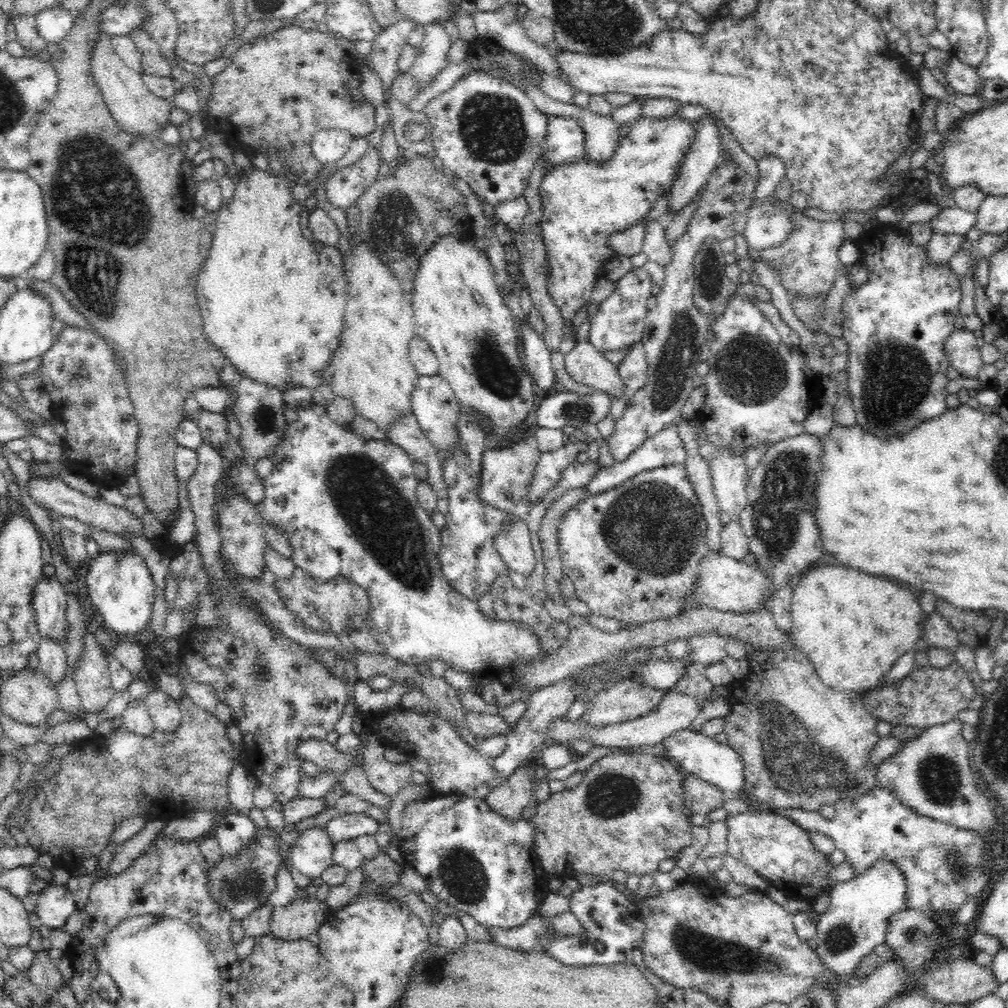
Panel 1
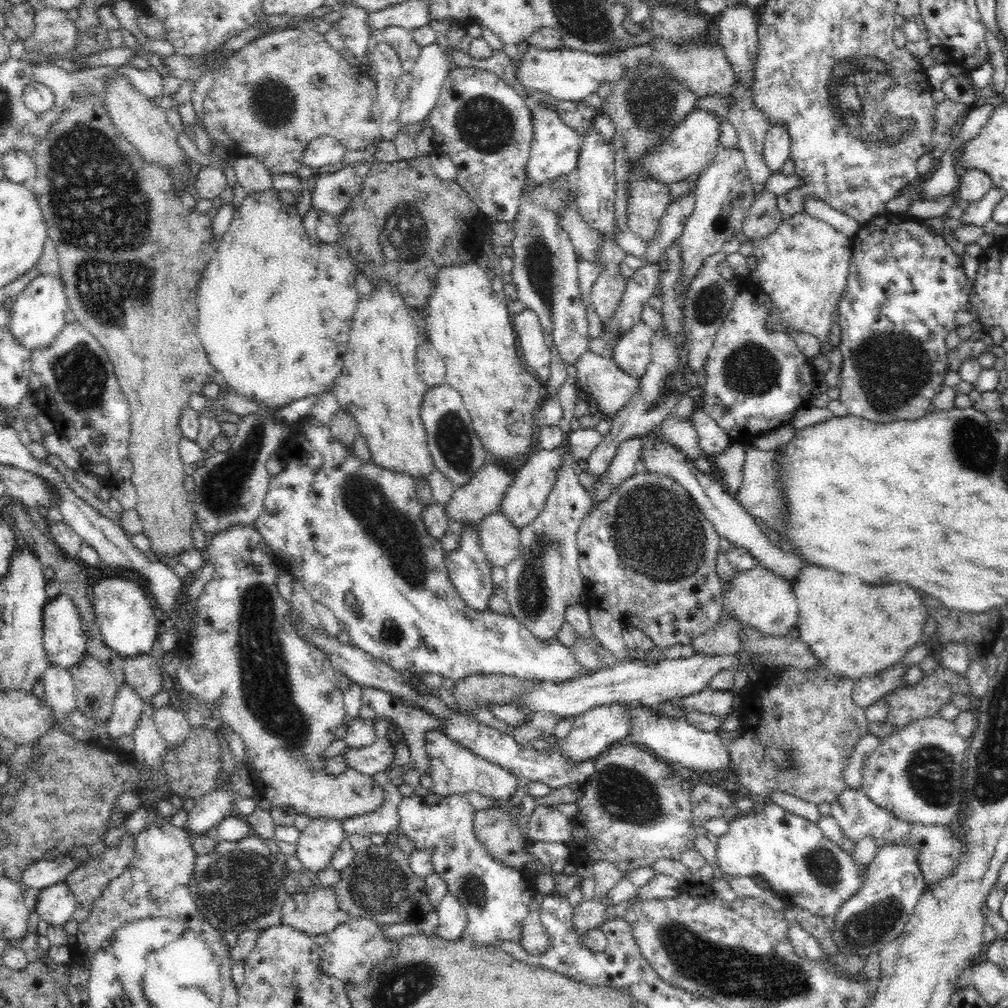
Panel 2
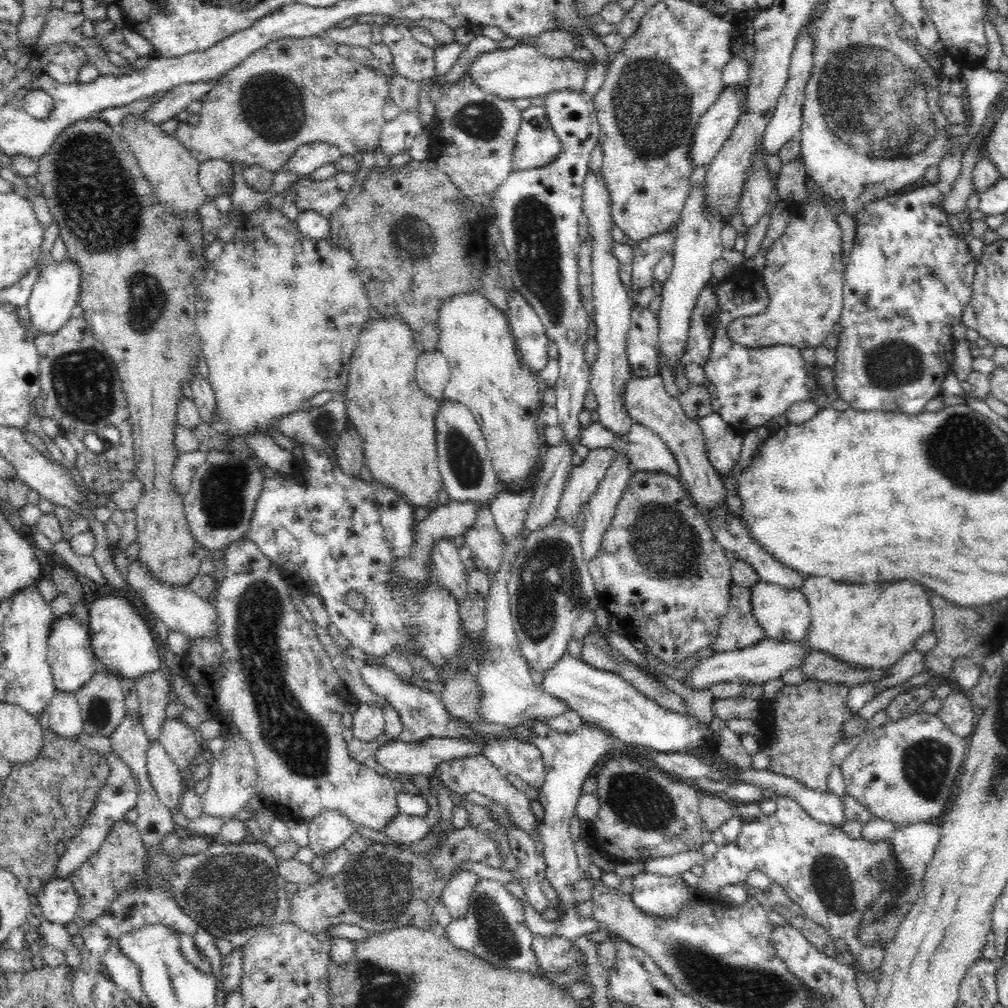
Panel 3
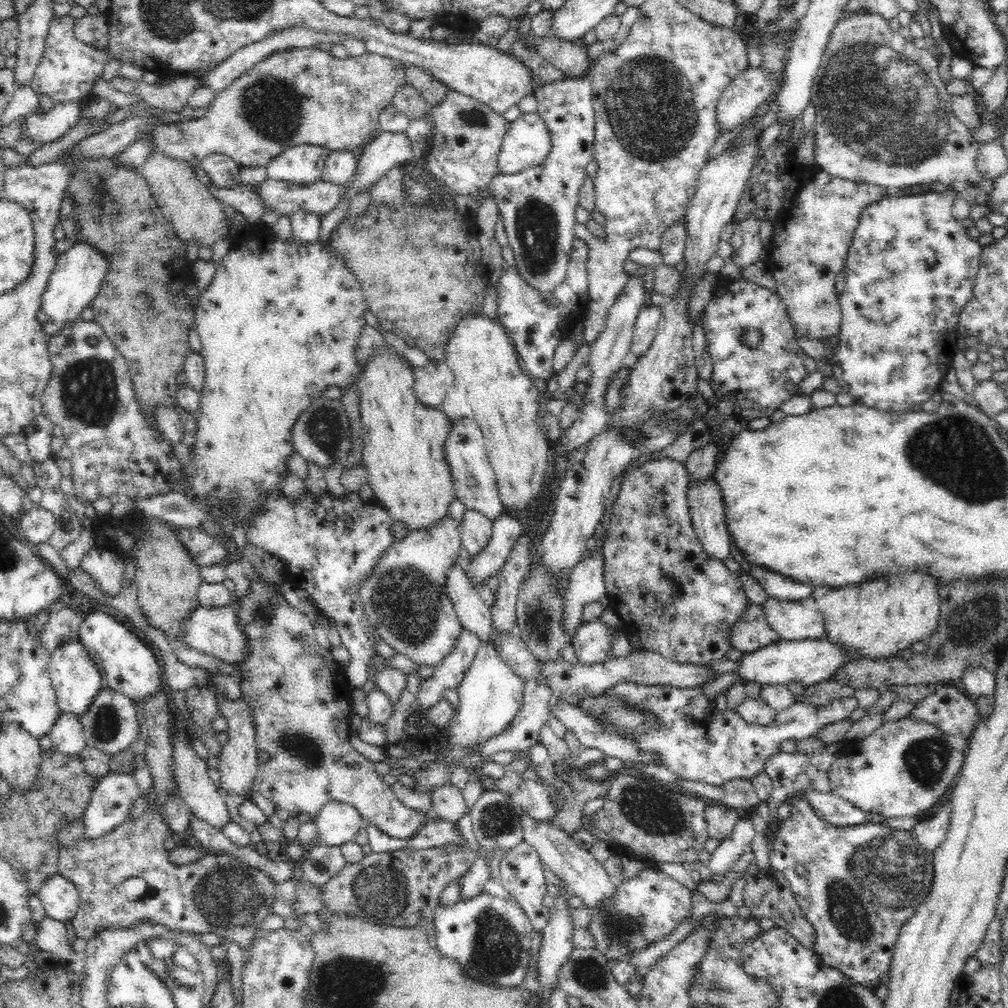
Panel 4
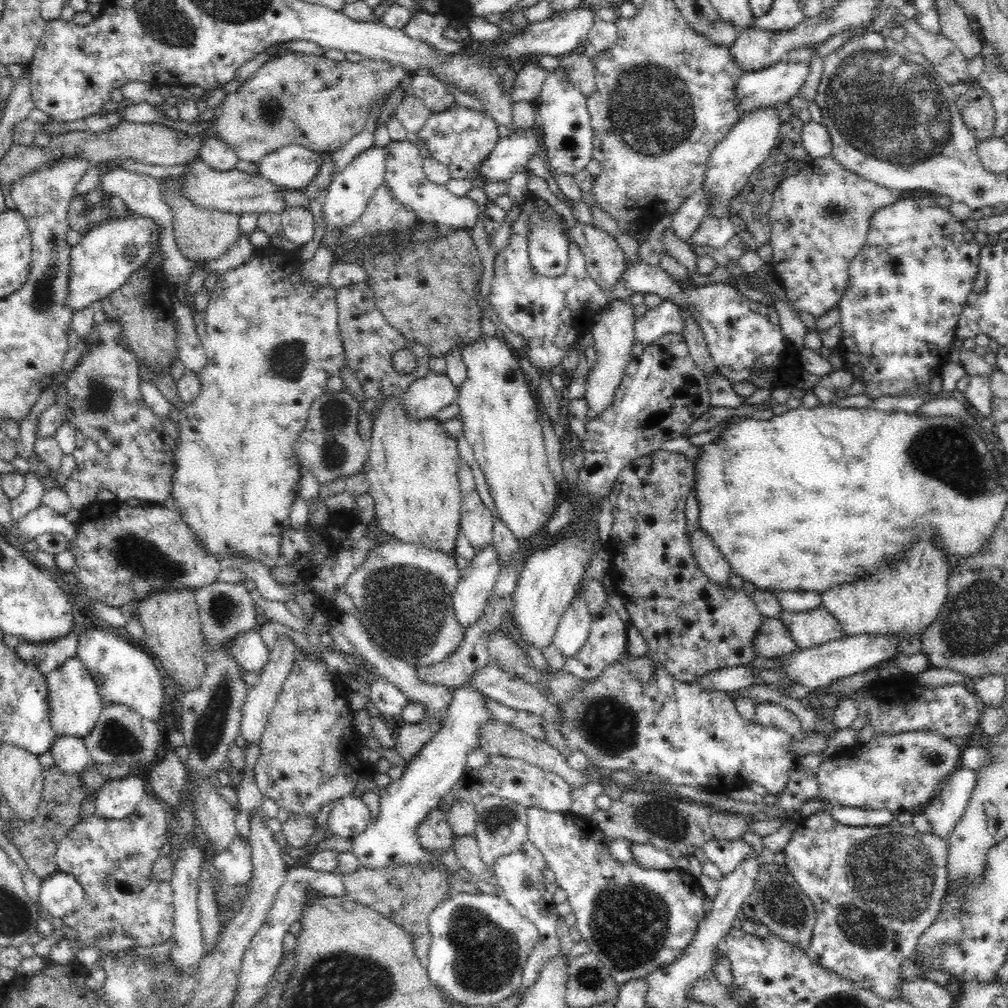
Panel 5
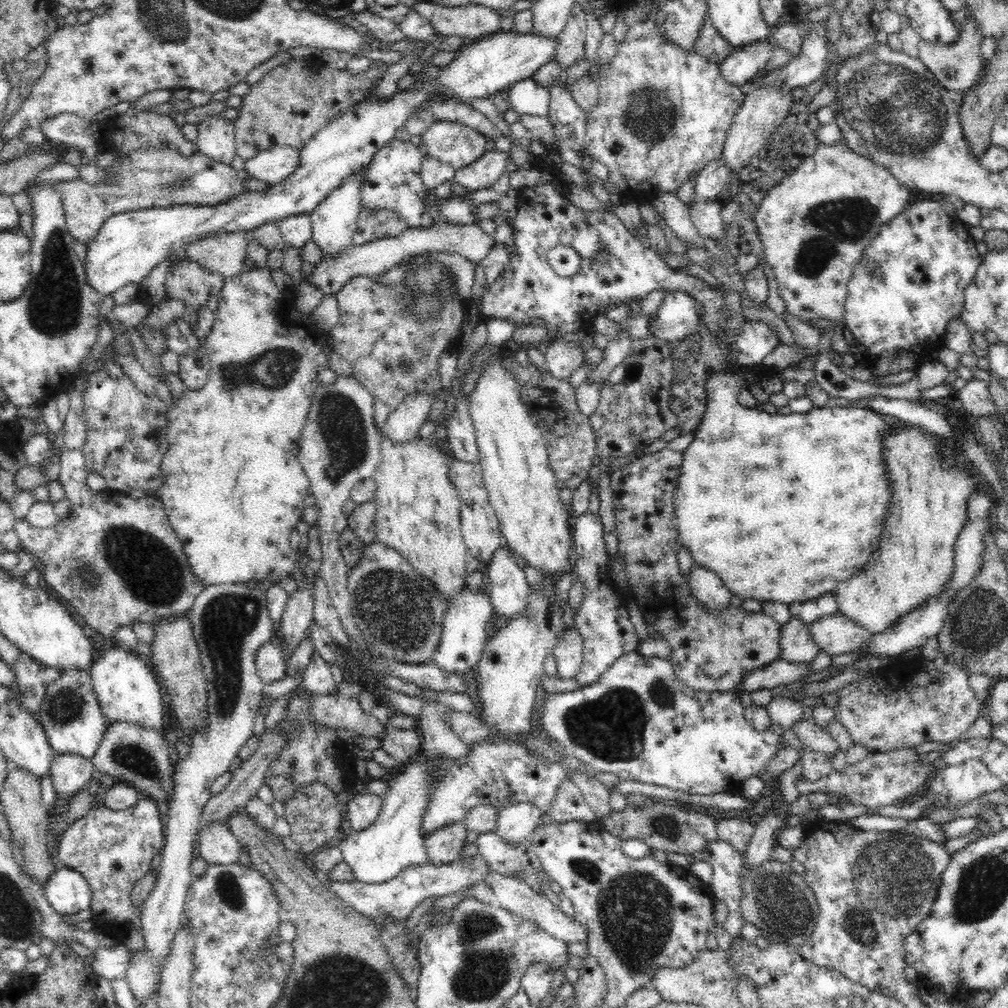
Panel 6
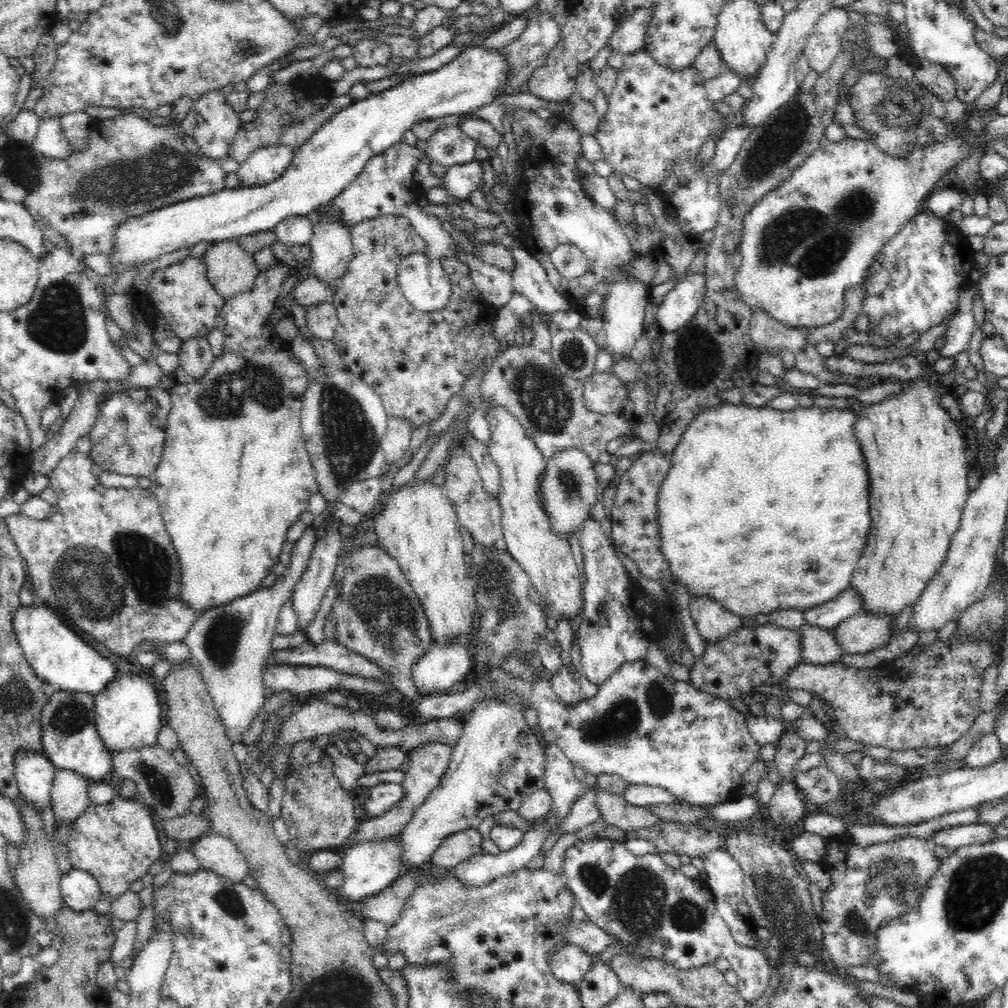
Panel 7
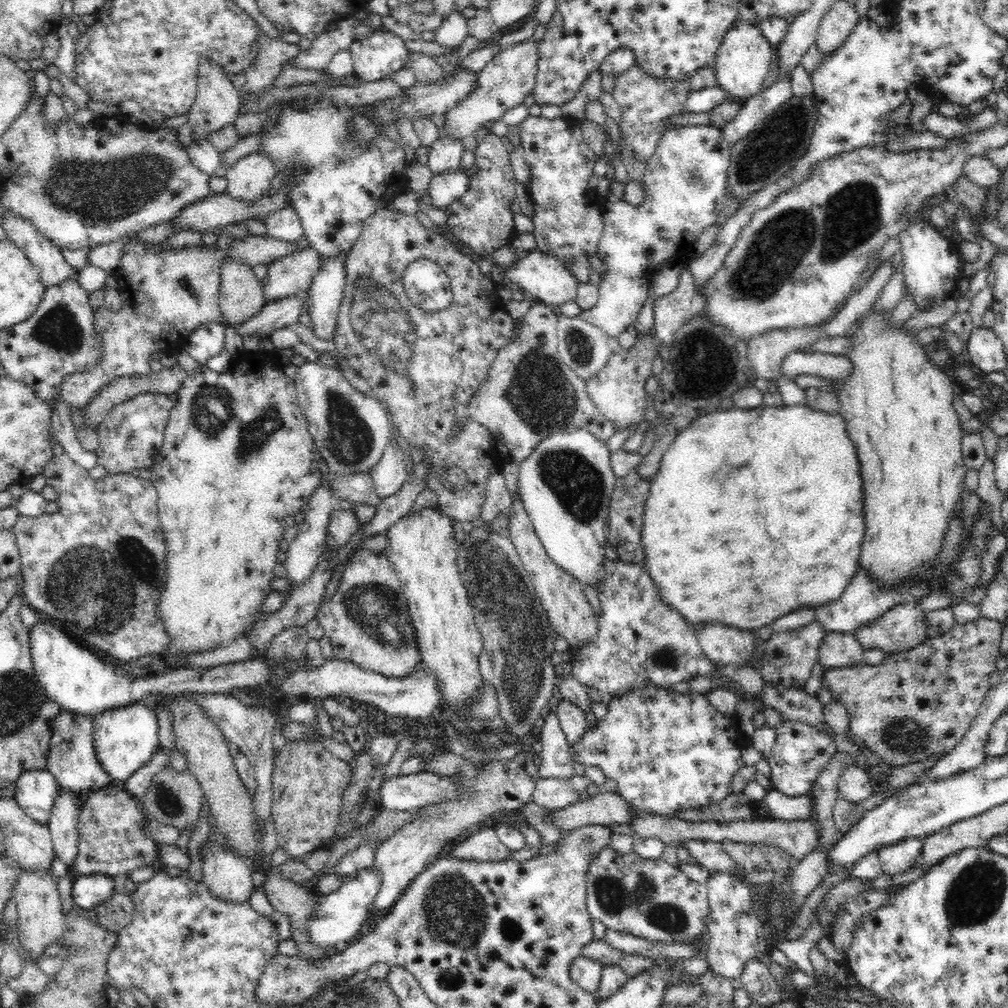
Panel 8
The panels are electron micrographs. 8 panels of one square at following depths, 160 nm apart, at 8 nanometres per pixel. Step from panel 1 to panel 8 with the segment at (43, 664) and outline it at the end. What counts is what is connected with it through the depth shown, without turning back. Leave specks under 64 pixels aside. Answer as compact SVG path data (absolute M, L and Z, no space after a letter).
M59 789L48 827L55 853L69 868L77 855L77 830L84 796Z

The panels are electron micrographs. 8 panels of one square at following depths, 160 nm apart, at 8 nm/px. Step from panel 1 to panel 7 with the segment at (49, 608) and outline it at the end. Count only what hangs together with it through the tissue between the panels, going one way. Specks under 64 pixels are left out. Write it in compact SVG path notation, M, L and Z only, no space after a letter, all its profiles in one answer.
M58 690L50 696L48 704L42 708L42 745L56 769L76 771L91 782L110 778L111 754L98 735L95 718L95 700L90 694Z

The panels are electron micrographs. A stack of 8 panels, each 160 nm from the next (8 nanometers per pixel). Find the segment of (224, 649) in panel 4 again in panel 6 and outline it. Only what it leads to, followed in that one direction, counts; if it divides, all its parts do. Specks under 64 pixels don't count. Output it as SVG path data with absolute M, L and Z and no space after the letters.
M270 640L256 651L256 669L258 676L266 684L283 680L287 675L287 664L276 640Z

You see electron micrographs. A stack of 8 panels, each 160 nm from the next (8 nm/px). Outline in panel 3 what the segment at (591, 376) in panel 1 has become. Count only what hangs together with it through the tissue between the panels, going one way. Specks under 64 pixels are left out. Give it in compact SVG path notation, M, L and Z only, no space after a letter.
M659 373L647 377L630 377L625 382L622 398L629 417L655 432L674 453L681 471L681 481L690 487L690 498L709 524L709 512L718 505L726 505L726 489L722 483L722 474L711 466L710 459L706 456L704 437L698 421L688 418L678 397L666 393Z

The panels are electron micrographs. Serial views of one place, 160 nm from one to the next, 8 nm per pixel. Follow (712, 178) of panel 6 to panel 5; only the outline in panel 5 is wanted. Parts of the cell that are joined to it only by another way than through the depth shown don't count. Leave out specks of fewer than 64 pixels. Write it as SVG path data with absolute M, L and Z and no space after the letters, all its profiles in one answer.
M701 188L675 211L672 224L670 224L670 231L684 243L690 244L692 234L699 228L701 221L709 215L708 204L710 204L710 201L706 199L706 193Z

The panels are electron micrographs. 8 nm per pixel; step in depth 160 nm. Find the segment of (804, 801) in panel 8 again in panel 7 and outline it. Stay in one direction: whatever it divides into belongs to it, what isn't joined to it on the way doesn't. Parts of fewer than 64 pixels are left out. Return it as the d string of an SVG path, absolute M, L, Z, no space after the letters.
M757 795L735 797L724 804L708 805L709 816L720 822L735 822L754 818L755 814L760 813L760 808L767 807L760 803Z

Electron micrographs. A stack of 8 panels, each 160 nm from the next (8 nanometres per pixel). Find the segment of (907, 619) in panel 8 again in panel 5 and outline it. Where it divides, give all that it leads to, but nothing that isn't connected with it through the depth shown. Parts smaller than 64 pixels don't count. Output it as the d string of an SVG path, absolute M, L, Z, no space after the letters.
M822 606L800 612L782 609L779 619L800 649L846 637L838 620Z

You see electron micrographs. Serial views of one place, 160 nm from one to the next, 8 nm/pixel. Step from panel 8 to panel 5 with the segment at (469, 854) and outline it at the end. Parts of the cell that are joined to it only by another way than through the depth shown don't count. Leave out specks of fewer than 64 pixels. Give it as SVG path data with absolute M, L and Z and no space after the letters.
M438 807L428 812L419 824L416 834L424 849L436 852L450 850L453 836L456 835L450 828L446 815Z

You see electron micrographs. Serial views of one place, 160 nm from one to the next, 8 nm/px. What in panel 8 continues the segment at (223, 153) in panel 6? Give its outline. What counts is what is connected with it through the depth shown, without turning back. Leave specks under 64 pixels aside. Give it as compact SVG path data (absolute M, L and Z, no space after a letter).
M200 60L198 66L197 95L186 116L188 120L178 127L178 141L184 147L190 146L194 140L207 139L208 134L218 132L226 126L232 126L240 116L240 91L234 88L231 78L213 60Z

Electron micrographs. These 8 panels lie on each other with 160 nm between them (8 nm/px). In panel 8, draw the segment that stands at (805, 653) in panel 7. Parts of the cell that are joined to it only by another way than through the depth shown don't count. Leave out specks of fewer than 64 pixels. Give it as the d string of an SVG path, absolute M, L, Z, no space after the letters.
M824 633L818 651L818 663L825 669L844 668L863 664L864 648L853 634Z

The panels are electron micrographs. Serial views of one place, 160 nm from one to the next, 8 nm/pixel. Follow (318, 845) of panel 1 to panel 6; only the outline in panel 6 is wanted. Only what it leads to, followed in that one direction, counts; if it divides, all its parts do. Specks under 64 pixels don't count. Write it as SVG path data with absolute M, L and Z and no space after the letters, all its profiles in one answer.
M376 794L351 795L350 800L345 803L345 820L348 820L348 831L360 831L368 828L378 818L382 808L384 796Z

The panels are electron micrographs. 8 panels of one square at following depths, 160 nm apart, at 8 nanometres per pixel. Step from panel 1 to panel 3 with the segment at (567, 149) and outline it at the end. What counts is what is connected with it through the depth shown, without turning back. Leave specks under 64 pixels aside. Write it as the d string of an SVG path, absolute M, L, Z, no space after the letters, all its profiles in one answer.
M531 105L521 115L512 167L515 171L542 168L558 156L562 145L547 120L544 105Z

